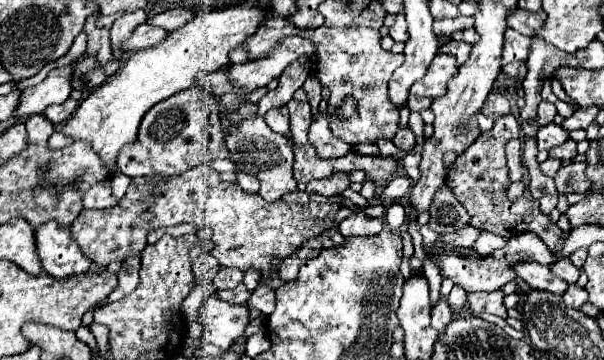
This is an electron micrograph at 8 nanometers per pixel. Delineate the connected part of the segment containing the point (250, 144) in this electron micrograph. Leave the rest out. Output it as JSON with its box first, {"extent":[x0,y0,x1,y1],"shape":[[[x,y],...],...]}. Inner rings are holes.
{"extent":[223,114,297,202],"shape":[[[257,114],[255,118],[245,118],[239,124],[231,124],[225,132],[223,132],[223,140],[225,146],[229,150],[229,160],[235,162],[237,172],[247,172],[259,178],[261,184],[261,196],[267,202],[275,202],[279,200],[283,194],[293,192],[297,182],[293,180],[293,150],[291,144],[287,140],[287,136],[273,132],[261,114]]]}

